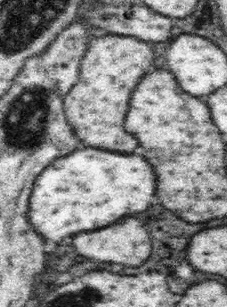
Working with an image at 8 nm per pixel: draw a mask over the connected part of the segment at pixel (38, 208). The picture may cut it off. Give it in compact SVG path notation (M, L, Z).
M83 148L55 160L41 172L41 180L33 188L33 220L29 224L37 224L45 240L61 242L65 236L105 228L123 216L143 212L149 208L153 196L155 174L145 158Z

